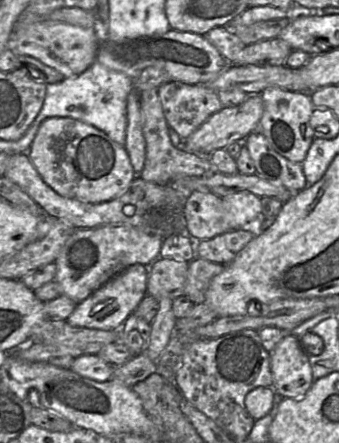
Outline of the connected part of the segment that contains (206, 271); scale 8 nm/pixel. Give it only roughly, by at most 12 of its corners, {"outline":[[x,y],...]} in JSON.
{"outline":[[196,257],[189,262],[184,293],[194,304],[225,265]]}

